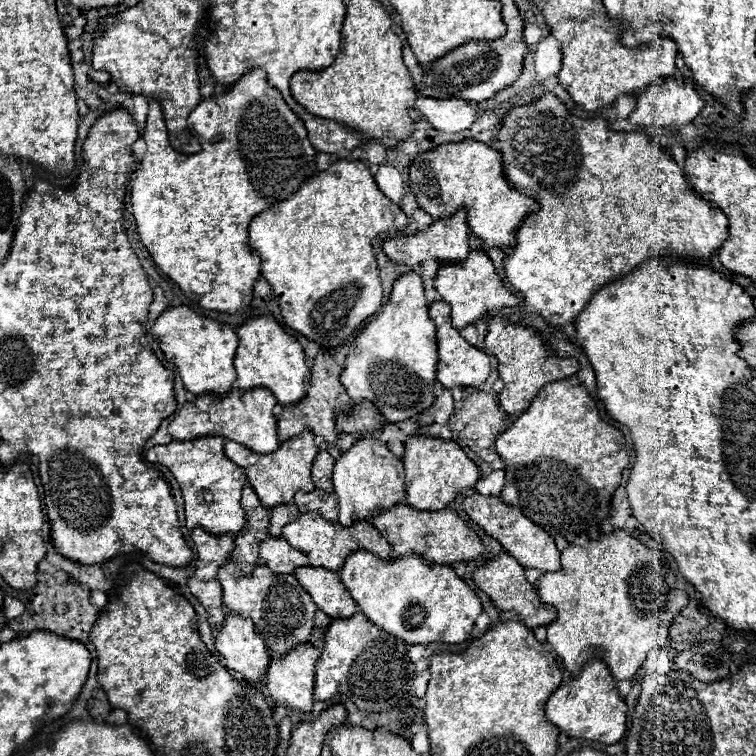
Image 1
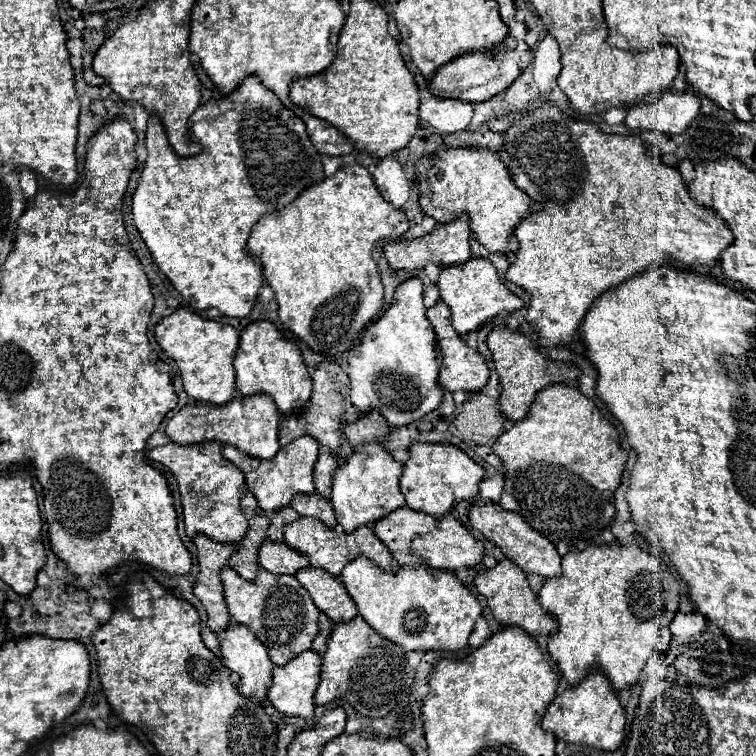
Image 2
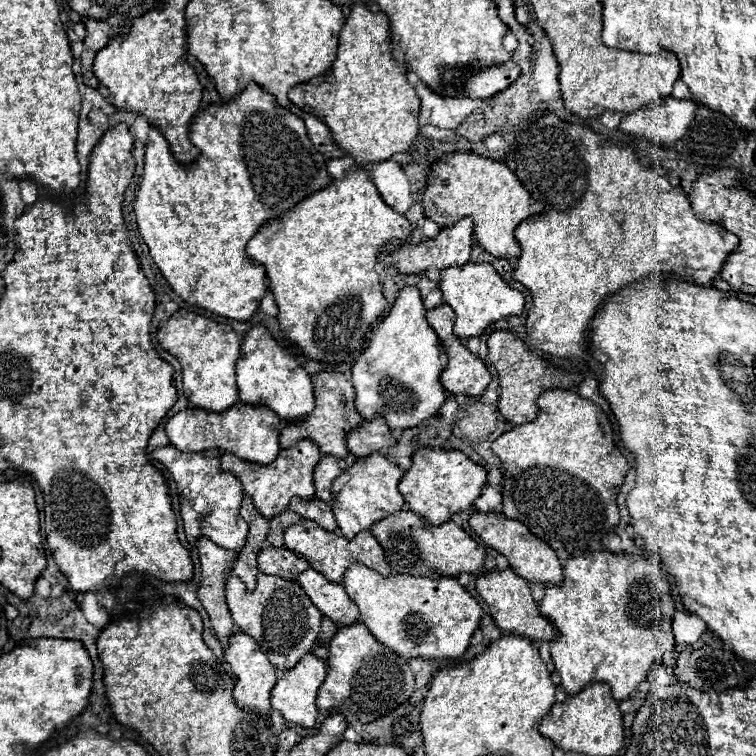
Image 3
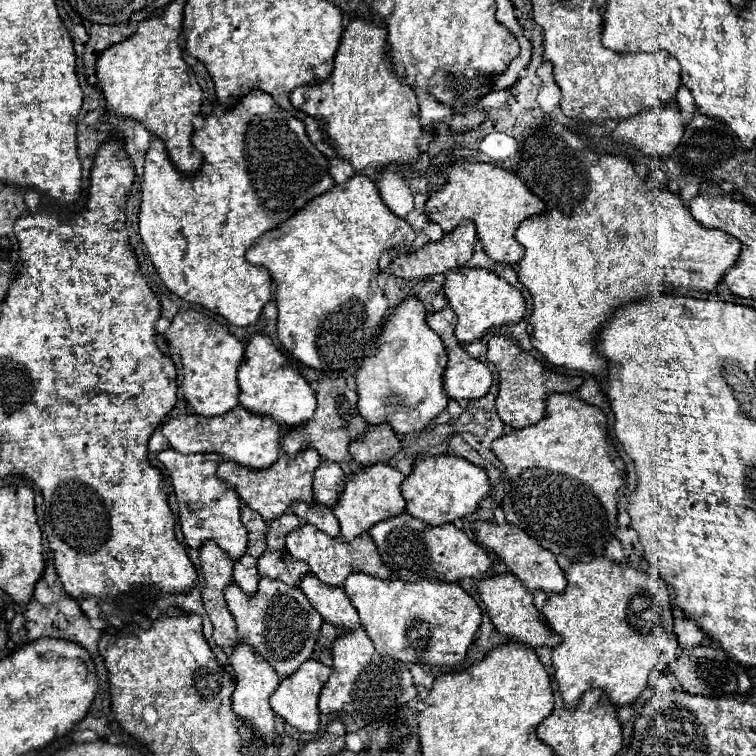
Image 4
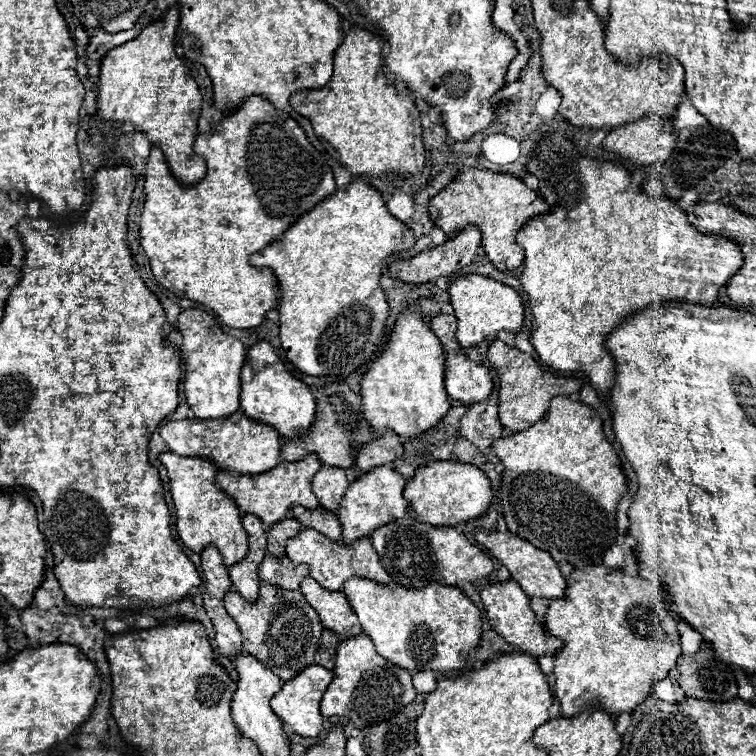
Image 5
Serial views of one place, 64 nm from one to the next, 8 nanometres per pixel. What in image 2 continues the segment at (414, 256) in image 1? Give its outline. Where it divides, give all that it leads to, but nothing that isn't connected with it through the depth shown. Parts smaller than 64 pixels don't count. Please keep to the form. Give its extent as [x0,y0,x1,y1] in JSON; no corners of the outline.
[384,214,472,268]

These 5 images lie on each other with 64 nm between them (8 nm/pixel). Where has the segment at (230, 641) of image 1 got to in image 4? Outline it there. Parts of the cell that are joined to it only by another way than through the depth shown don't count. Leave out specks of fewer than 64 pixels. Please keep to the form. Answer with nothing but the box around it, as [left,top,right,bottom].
[228,640,280,744]

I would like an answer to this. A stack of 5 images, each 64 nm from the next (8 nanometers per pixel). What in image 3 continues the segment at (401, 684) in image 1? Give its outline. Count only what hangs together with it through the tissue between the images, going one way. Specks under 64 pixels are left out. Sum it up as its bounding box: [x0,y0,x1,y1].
[316,622,414,722]

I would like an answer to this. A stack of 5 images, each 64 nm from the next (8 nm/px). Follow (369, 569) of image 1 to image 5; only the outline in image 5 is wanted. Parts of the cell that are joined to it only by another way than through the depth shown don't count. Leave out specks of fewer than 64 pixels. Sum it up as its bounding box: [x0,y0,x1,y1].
[344,578,482,672]

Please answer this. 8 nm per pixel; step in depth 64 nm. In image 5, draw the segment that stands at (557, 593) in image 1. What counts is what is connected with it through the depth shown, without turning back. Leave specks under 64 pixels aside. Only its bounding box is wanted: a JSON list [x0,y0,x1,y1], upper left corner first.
[546,564,680,716]

